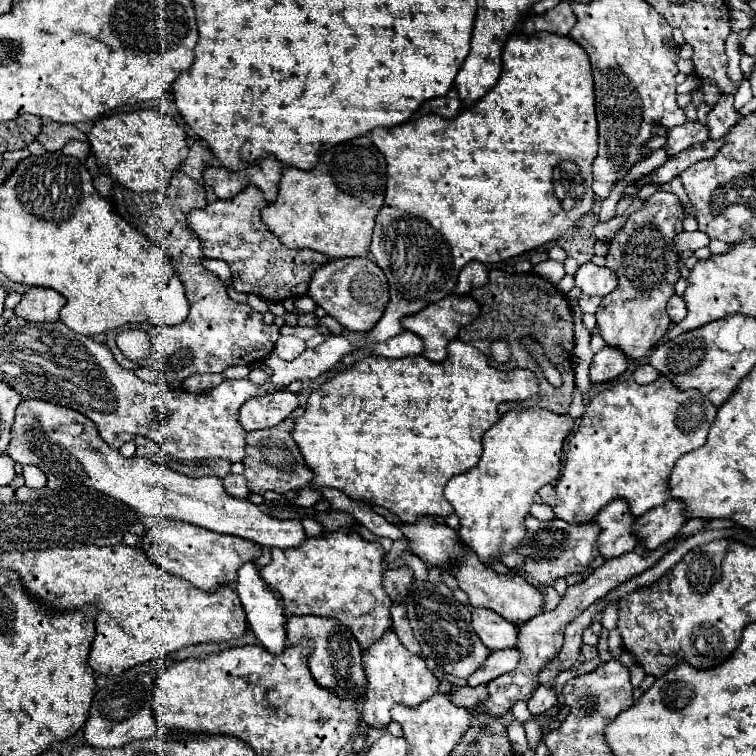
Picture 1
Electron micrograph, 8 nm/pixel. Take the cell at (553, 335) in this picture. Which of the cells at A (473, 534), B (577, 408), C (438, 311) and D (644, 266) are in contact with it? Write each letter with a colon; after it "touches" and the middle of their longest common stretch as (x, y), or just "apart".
A: touches (537, 406)
B: touches (571, 400)
C: touches (472, 318)
D: apart

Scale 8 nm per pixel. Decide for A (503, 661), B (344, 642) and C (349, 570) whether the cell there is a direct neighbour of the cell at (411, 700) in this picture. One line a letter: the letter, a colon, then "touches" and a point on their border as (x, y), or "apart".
A: apart
B: touches (364, 674)
C: touches (377, 639)

